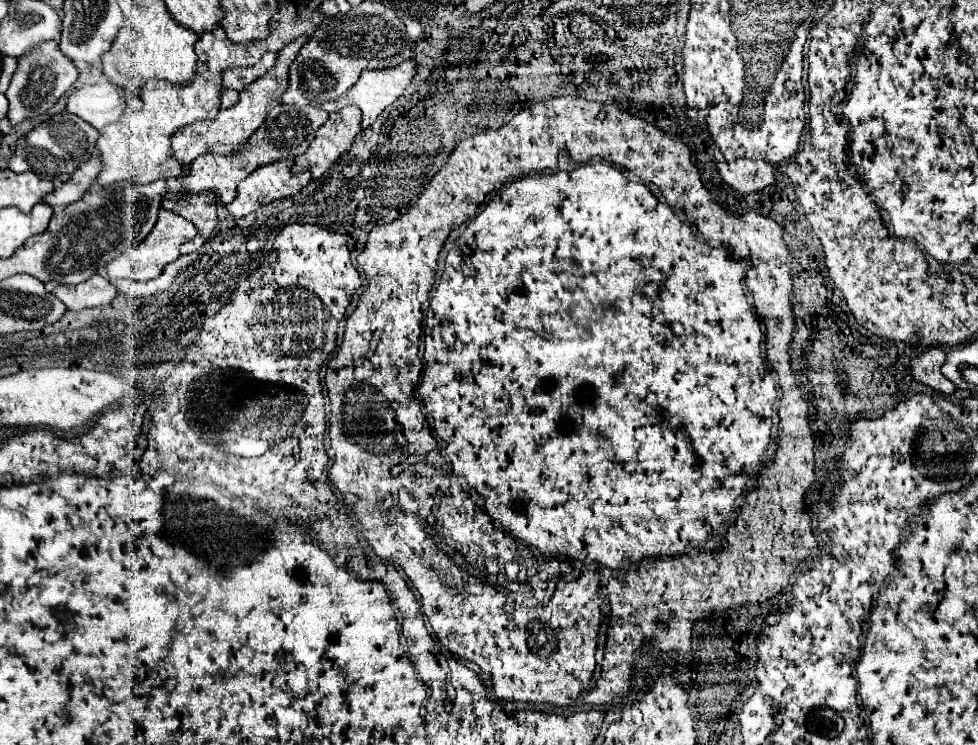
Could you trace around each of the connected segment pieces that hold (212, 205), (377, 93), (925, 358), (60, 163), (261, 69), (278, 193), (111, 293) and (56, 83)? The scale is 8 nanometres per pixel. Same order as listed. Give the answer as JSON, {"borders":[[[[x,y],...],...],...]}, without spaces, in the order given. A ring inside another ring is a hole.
{"borders":[[[[168,191],[166,197],[162,199],[162,207],[188,219],[194,223],[198,229],[196,237],[180,247],[180,253],[186,255],[190,251],[200,249],[204,241],[212,235],[212,231],[218,225],[218,215],[216,215],[216,195],[214,193],[200,193],[200,195],[180,195],[176,191]]],[[[404,61],[402,65],[390,67],[390,69],[368,69],[368,71],[364,71],[364,73],[360,75],[360,79],[356,81],[356,85],[350,87],[350,91],[348,91],[346,95],[342,95],[340,99],[328,101],[328,103],[324,103],[322,107],[324,107],[326,111],[340,111],[340,109],[346,107],[346,105],[356,105],[356,107],[360,107],[360,111],[362,111],[362,129],[366,129],[366,127],[370,127],[370,125],[376,121],[376,117],[378,117],[388,105],[392,105],[392,103],[404,93],[404,89],[410,85],[410,81],[412,81],[414,75],[416,75],[416,63],[414,63],[414,61]]],[[[930,349],[918,355],[910,365],[914,381],[928,385],[934,391],[940,391],[942,395],[956,393],[956,385],[950,383],[950,379],[944,379],[940,371],[940,367],[944,365],[944,359],[946,359],[946,353],[942,349]]],[[[60,113],[50,117],[48,121],[40,123],[34,131],[30,131],[26,137],[20,137],[16,143],[16,153],[10,159],[10,169],[14,173],[26,173],[32,171],[48,181],[68,181],[72,177],[72,171],[80,167],[80,163],[88,161],[96,153],[96,139],[100,133],[88,125],[84,119],[72,115],[72,113]]],[[[266,53],[256,65],[252,67],[234,67],[234,69],[228,69],[224,73],[224,81],[222,85],[224,87],[230,87],[230,89],[236,89],[236,91],[244,91],[244,87],[248,87],[250,83],[254,83],[258,77],[262,77],[270,67],[274,67],[278,59],[278,53]]],[[[282,159],[276,163],[268,163],[260,169],[256,169],[250,177],[246,177],[238,185],[238,195],[232,203],[226,205],[230,215],[234,217],[246,217],[248,213],[256,211],[262,205],[268,205],[276,199],[286,199],[296,195],[300,189],[304,189],[312,175],[292,175],[292,159]]],[[[92,275],[88,281],[76,287],[58,285],[54,289],[54,295],[66,305],[66,311],[82,311],[88,307],[108,305],[116,297],[116,287],[102,275]]],[[[46,41],[36,45],[32,51],[24,53],[18,63],[18,71],[14,73],[10,87],[6,91],[6,99],[10,101],[8,121],[12,127],[16,127],[22,121],[30,121],[34,117],[40,117],[50,111],[58,103],[58,99],[76,83],[78,71],[72,65],[72,61],[60,51],[58,43]]]]}

